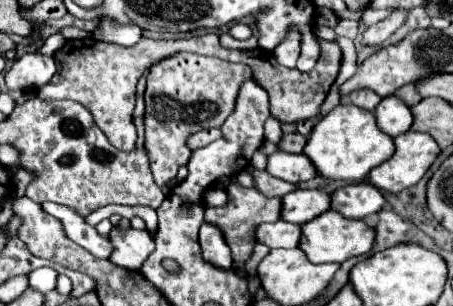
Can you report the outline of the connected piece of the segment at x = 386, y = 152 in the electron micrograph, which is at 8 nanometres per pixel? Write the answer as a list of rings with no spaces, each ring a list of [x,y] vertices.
[[[344,104],[334,108],[328,116],[324,116],[312,130],[304,154],[310,156],[320,176],[332,180],[358,182],[370,174],[372,168],[386,162],[394,154],[394,140],[380,132],[376,126],[376,116],[364,108],[354,104]]]

